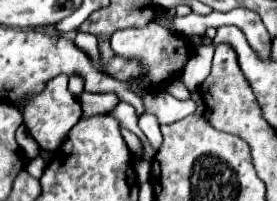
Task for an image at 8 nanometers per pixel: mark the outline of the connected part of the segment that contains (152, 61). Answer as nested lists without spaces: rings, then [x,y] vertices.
[[[150,22],[144,28],[118,30],[118,32],[114,32],[114,36],[110,40],[110,46],[116,54],[122,54],[126,58],[142,60],[142,64],[146,68],[144,78],[150,82],[150,86],[158,86],[166,78],[176,78],[180,74],[180,70],[184,68],[184,64],[188,62],[190,50],[192,50],[192,48],[188,48],[188,42],[184,46],[184,40],[178,34],[162,28],[158,22]]]

